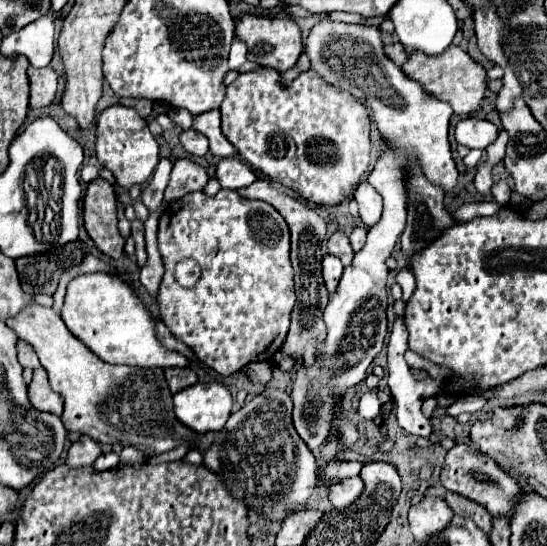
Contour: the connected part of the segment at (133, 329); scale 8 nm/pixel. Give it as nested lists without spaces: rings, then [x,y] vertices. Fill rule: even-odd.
[[[99,271],[75,277],[67,285],[61,317],[67,329],[107,363],[139,367],[185,367],[185,355],[161,345],[155,333],[155,315],[119,275]]]

